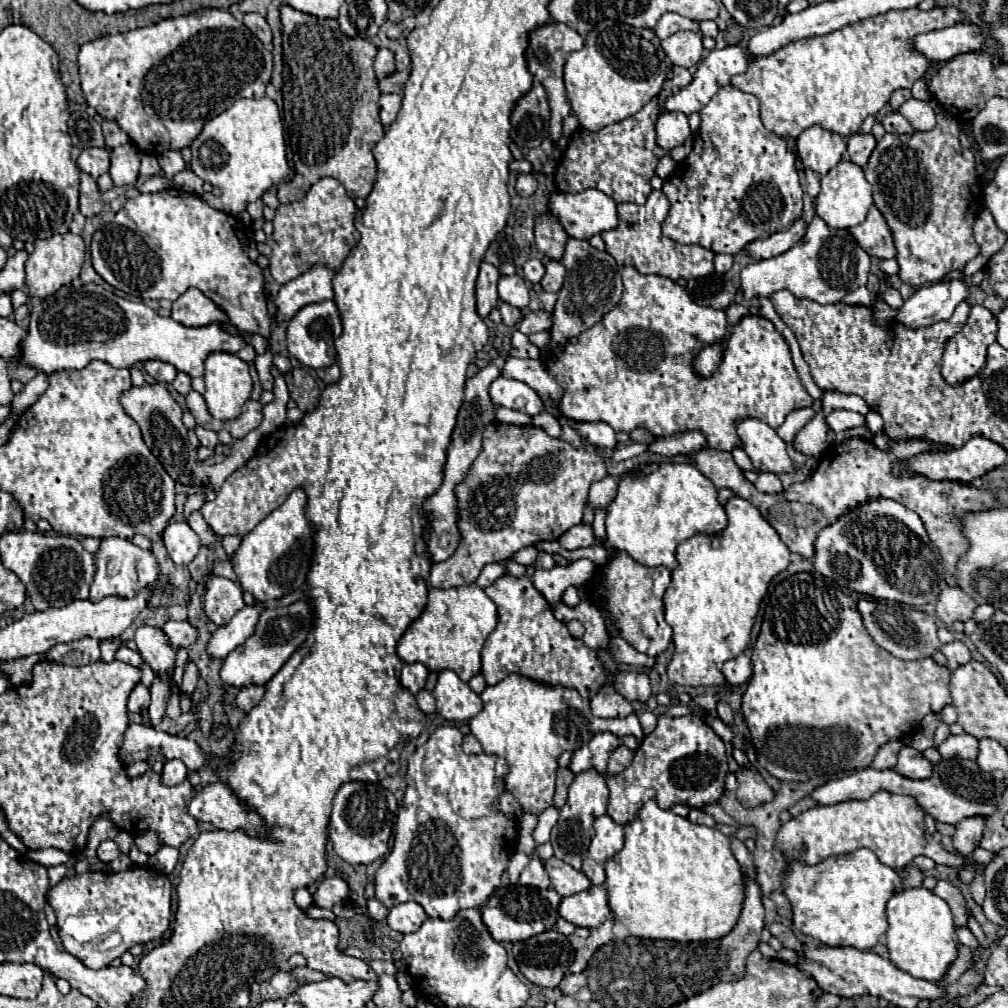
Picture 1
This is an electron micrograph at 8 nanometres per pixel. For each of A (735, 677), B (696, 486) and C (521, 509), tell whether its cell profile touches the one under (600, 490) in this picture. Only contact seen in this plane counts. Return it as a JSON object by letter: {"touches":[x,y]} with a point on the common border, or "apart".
{"A":"apart","B":{"touches":[614,493]},"C":{"touches":[592,484]}}

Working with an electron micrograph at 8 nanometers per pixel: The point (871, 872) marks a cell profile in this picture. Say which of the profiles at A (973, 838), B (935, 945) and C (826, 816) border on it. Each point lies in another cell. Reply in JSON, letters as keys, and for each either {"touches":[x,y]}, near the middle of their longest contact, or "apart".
{"A":"apart","B":{"touches":[886,914]},"C":{"touches":[848,852]}}

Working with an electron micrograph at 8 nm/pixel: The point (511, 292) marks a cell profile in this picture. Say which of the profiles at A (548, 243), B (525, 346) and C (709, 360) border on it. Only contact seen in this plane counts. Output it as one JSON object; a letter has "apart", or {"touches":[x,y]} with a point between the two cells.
{"A":"apart","B":"apart","C":"apart"}

